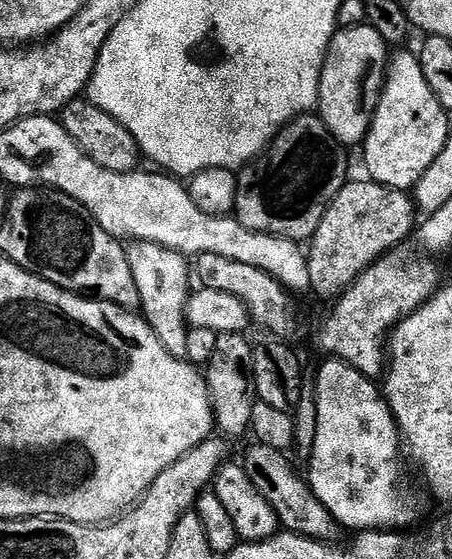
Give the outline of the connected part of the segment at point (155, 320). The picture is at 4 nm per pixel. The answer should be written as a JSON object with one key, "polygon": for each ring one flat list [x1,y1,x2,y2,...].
{"polygon":[[135,241,125,246,126,261,130,265,130,281,138,293,141,312,152,327,156,339,168,355,178,361,186,361,188,347,188,322,186,302,190,300,192,286,191,266,186,266,187,258,183,254,153,245,147,241]]}

